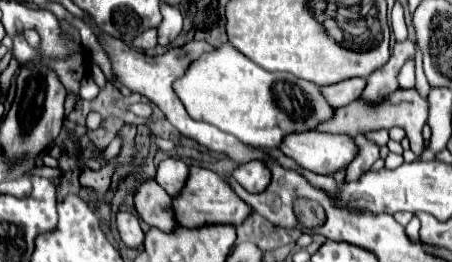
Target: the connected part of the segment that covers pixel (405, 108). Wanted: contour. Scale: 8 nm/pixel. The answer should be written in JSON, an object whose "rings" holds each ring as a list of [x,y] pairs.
{"rings":[[[415,88],[411,90],[397,90],[393,94],[389,94],[387,100],[381,102],[369,102],[369,100],[355,100],[343,108],[335,110],[335,122],[327,122],[327,126],[319,126],[319,130],[327,130],[333,134],[367,134],[371,130],[379,130],[379,128],[393,128],[399,126],[407,132],[407,138],[411,140],[411,148],[413,152],[419,156],[423,152],[423,136],[421,136],[421,128],[427,122],[427,110],[429,110],[429,102],[427,98],[423,98]]]}

